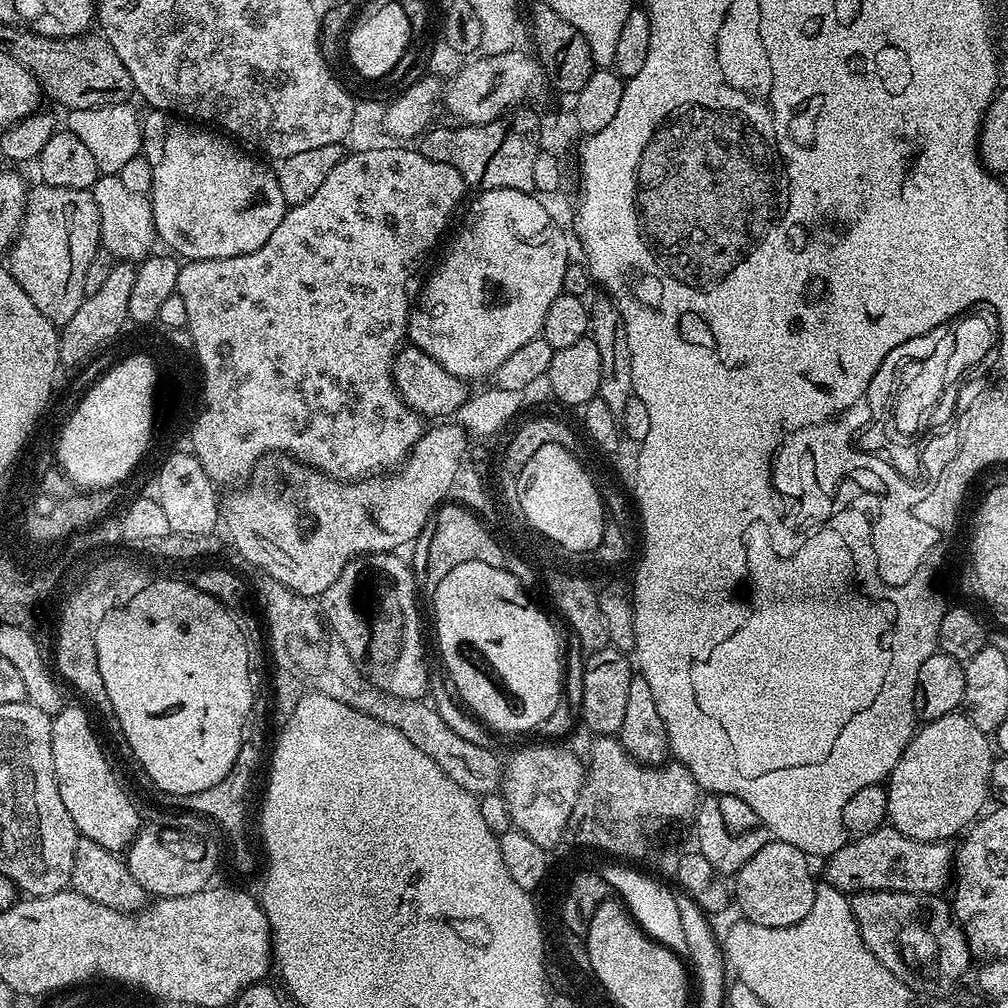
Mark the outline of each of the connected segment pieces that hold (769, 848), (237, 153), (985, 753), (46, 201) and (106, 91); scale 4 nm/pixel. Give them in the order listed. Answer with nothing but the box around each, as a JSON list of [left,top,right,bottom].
[[734,838,818,928],[142,110,286,261],[886,714,994,842],[6,183,101,326],[6,28,135,111]]

